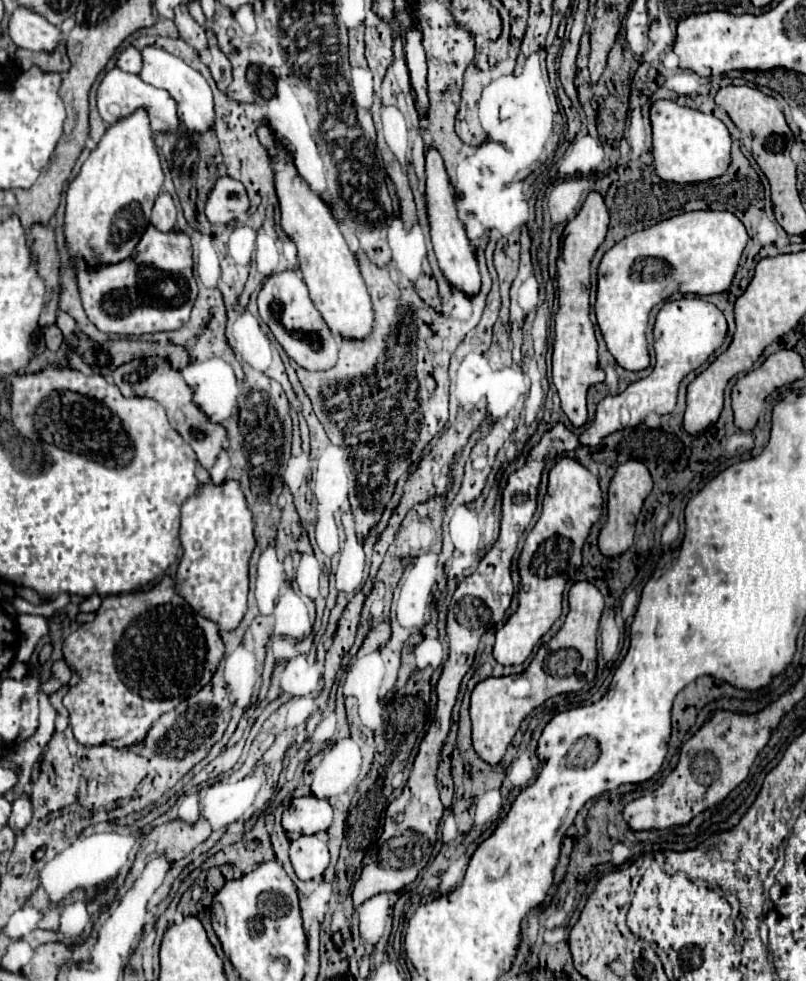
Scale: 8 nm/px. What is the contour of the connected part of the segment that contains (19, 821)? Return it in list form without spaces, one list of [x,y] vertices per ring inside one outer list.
[[[19,797],[13,801],[13,811],[9,817],[9,827],[17,833],[31,821],[31,801],[27,797]]]

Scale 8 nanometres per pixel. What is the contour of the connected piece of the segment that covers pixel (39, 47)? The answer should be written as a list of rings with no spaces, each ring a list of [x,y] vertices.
[[[21,5],[9,19],[9,35],[17,47],[31,51],[53,51],[65,41],[59,27],[37,17],[37,13],[29,13],[29,9],[21,9]]]

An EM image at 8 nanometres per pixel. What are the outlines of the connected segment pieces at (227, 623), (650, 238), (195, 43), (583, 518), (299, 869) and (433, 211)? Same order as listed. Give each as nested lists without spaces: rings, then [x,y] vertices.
[[[237,481],[201,485],[199,495],[183,503],[181,533],[183,557],[177,569],[179,595],[203,617],[215,621],[221,631],[235,629],[247,611],[247,565],[255,547],[253,519]]]
[[[691,211],[681,213],[671,219],[659,221],[649,229],[637,231],[615,243],[601,259],[597,269],[597,301],[595,301],[595,317],[603,339],[607,343],[609,353],[615,361],[627,371],[641,371],[649,367],[649,351],[647,351],[647,317],[649,311],[671,297],[673,293],[693,293],[693,295],[713,295],[729,289],[739,257],[747,243],[747,231],[743,223],[729,211]]]
[[[177,5],[177,9],[175,9],[175,25],[179,29],[181,39],[185,39],[195,51],[201,51],[201,49],[207,47],[205,29],[191,17],[187,5]]]
[[[561,459],[549,471],[547,495],[543,499],[543,511],[535,527],[525,539],[519,555],[519,605],[507,623],[497,631],[493,645],[493,657],[501,665],[523,663],[535,643],[551,629],[561,615],[561,593],[567,585],[569,575],[581,565],[581,549],[593,527],[601,517],[601,491],[597,479],[575,459]]]
[[[326,832],[315,835],[301,835],[291,841],[291,863],[299,879],[313,879],[323,875],[329,865],[328,835]]]
[[[427,147],[425,151],[425,173],[427,173],[427,209],[429,209],[429,223],[431,223],[431,241],[435,247],[435,255],[439,261],[439,267],[447,281],[461,289],[467,295],[475,295],[481,287],[481,277],[479,277],[479,267],[475,259],[475,249],[465,233],[465,227],[459,219],[457,205],[455,205],[455,193],[447,175],[447,169],[443,165],[443,157],[435,147]]]

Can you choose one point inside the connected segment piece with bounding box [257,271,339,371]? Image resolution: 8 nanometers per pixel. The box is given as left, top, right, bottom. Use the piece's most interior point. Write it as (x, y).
(284, 304)

